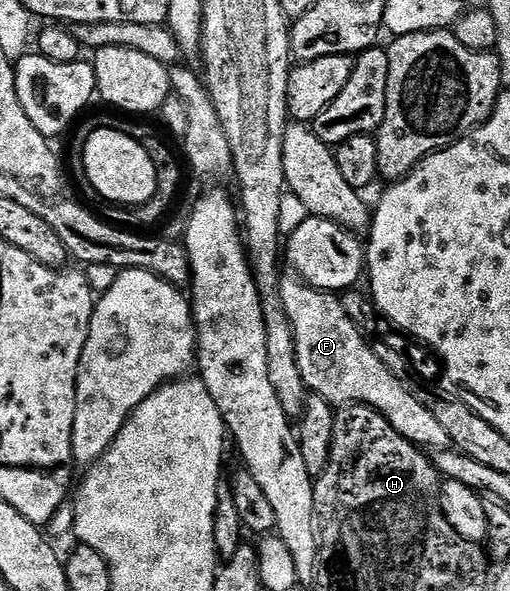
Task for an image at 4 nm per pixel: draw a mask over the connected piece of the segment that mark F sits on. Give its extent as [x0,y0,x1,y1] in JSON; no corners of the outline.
[279,276,451,452]

